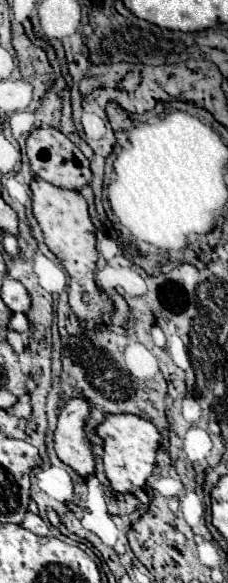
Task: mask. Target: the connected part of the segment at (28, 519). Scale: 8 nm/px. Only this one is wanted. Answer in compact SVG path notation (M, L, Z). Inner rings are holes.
M27 513L27 515L25 515L23 527L29 529L29 531L33 531L33 533L39 535L39 537L51 537L49 525L47 525L39 515L35 515L35 513Z

